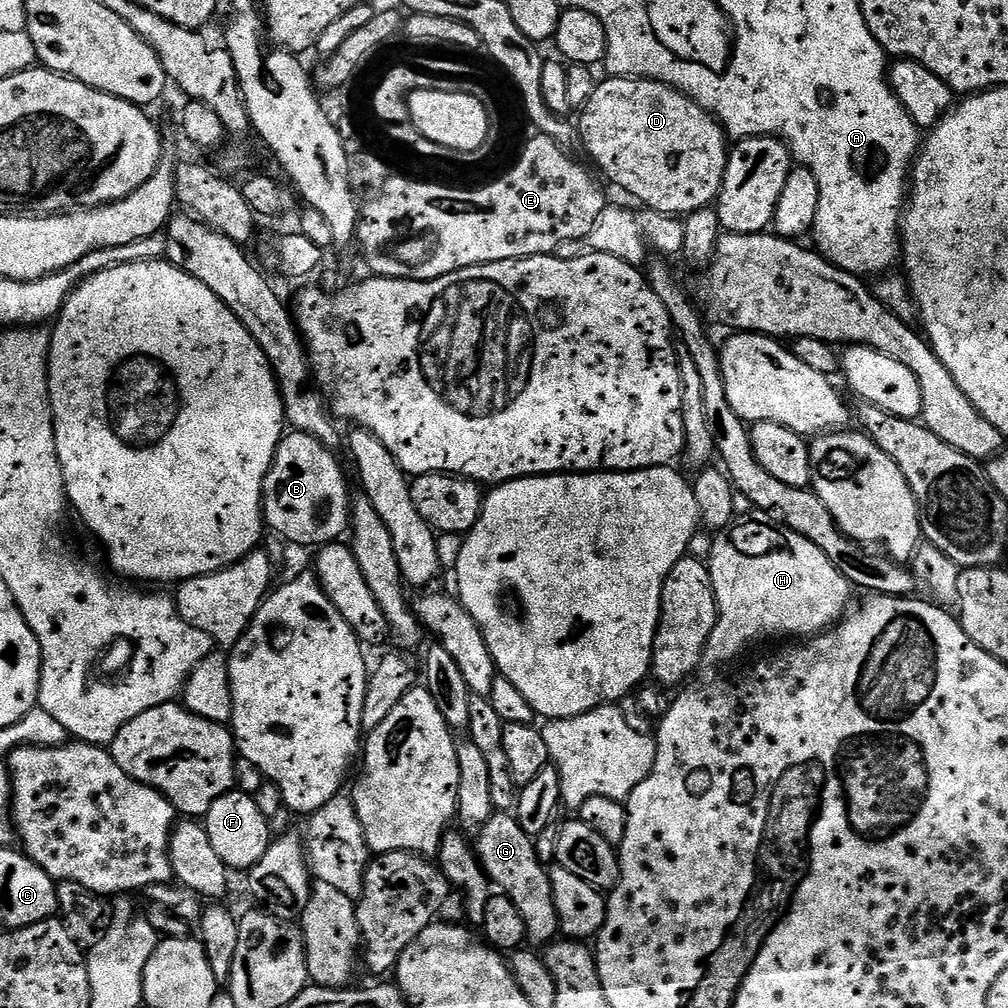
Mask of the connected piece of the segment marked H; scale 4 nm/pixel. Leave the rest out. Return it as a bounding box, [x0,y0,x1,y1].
[703,510,854,665]

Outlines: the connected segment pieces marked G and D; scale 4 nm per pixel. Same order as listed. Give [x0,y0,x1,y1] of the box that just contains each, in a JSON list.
[[474,812,560,946],[578,78,730,218]]

